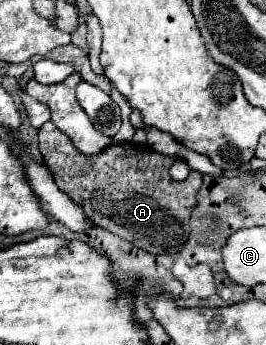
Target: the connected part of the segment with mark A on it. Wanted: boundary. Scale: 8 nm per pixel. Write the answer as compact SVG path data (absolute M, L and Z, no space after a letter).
M52 122L40 128L40 152L60 190L74 198L96 226L152 254L172 254L184 246L188 238L186 222L196 208L196 196L202 188L198 170L190 170L182 182L172 180L170 168L176 158L154 152L148 146L140 148L134 142L112 144L100 154L86 156Z

